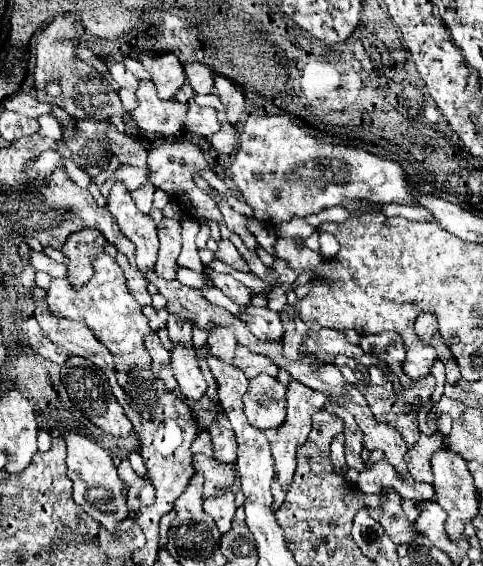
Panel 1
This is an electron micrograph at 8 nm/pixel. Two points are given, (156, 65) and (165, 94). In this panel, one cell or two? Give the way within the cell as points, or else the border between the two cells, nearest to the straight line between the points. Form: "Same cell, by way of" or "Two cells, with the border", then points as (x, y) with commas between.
Same cell, by way of (159, 80)

